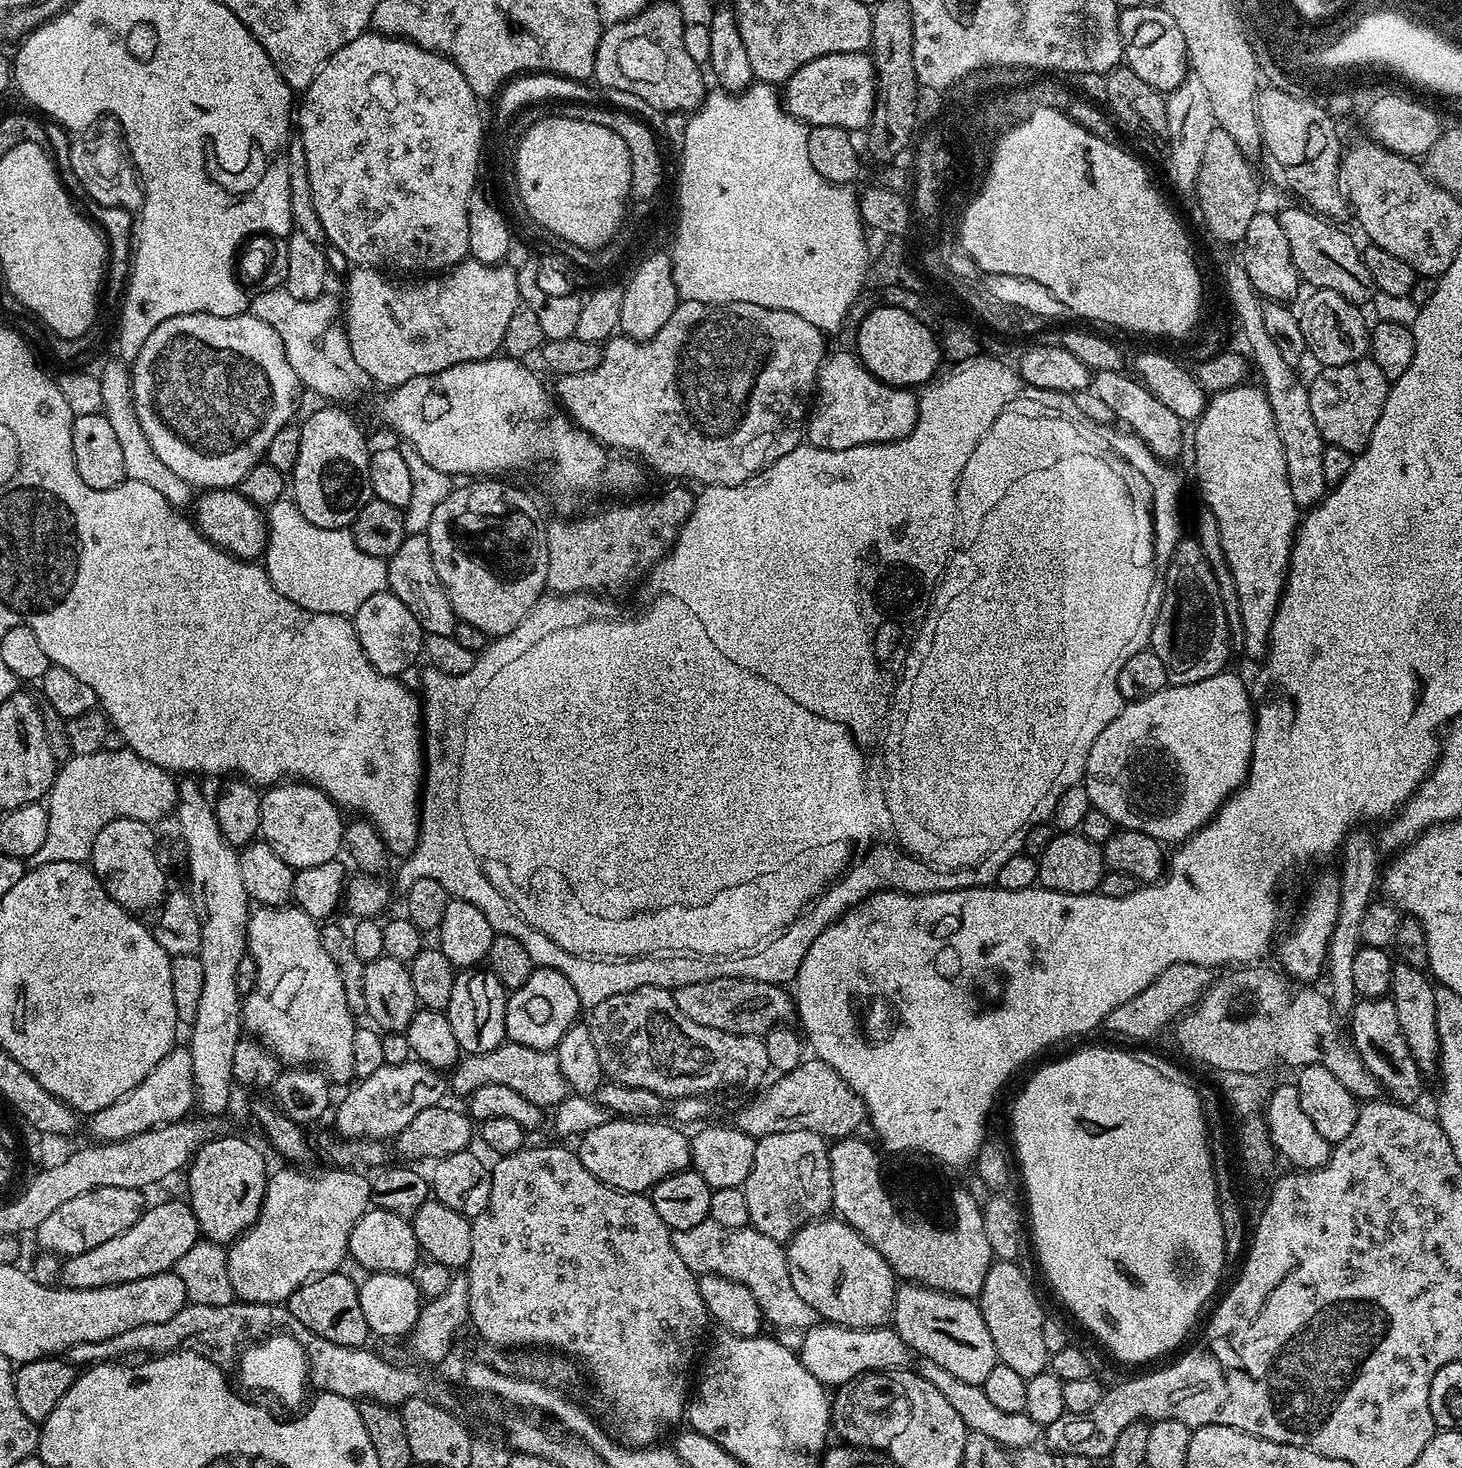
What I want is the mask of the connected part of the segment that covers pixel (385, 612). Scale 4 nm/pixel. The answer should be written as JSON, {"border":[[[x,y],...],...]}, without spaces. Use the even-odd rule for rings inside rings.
{"border":[[[381,594],[366,598],[362,606],[358,606],[354,617],[358,642],[374,670],[384,676],[403,677],[404,671],[421,655],[426,634],[420,629],[418,618],[398,602],[391,594]]]}

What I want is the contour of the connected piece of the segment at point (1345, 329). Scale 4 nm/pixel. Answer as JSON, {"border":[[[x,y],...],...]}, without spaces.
{"border":[[[1318,288],[1307,294],[1308,301],[1298,308],[1298,317],[1305,346],[1310,356],[1317,360],[1317,365],[1329,368],[1365,359],[1370,352],[1370,324],[1364,321],[1360,313],[1363,311],[1342,298],[1342,294],[1334,294],[1334,290]]]}

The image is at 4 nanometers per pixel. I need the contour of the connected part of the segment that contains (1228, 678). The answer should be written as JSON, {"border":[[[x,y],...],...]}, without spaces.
{"border":[[[1231,670],[1219,672],[1210,678],[1202,678],[1202,682],[1174,684],[1158,690],[1158,694],[1150,694],[1141,700],[1125,703],[1124,707],[1120,709],[1118,718],[1114,718],[1114,722],[1110,722],[1110,726],[1106,726],[1106,730],[1102,730],[1102,734],[1098,735],[1093,746],[1090,747],[1089,760],[1086,762],[1082,785],[1086,794],[1089,795],[1091,807],[1102,810],[1102,814],[1106,814],[1106,818],[1113,820],[1121,829],[1129,832],[1141,832],[1150,838],[1163,842],[1165,845],[1176,846],[1187,840],[1189,836],[1193,836],[1199,828],[1210,823],[1225,800],[1247,781],[1248,767],[1252,764],[1252,743],[1255,737],[1256,717],[1254,715],[1254,700],[1250,695],[1249,685],[1247,688]]]}

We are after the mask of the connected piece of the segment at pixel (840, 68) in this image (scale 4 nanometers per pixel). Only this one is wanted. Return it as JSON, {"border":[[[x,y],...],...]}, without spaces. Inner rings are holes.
{"border":[[[868,52],[826,54],[806,62],[782,85],[782,103],[795,120],[811,127],[838,126],[847,130],[867,129],[876,108],[876,68]]]}

